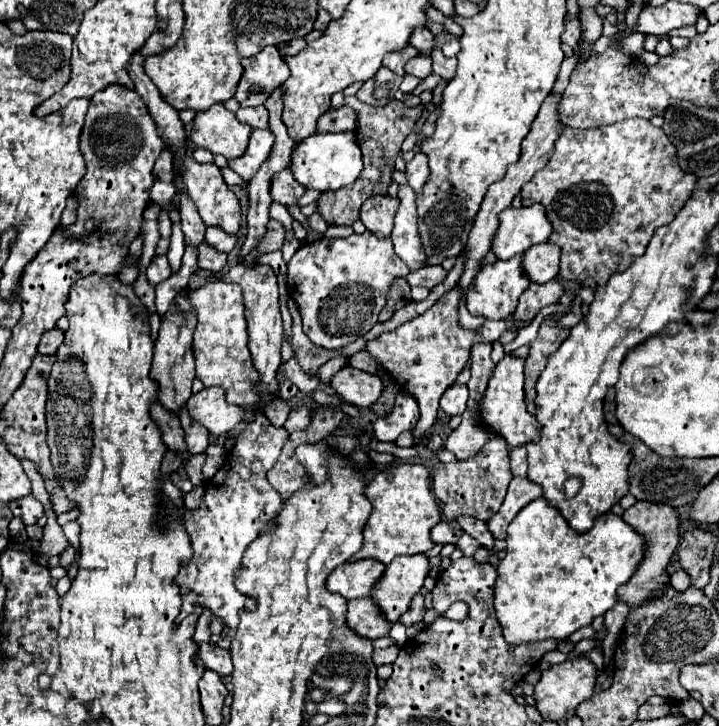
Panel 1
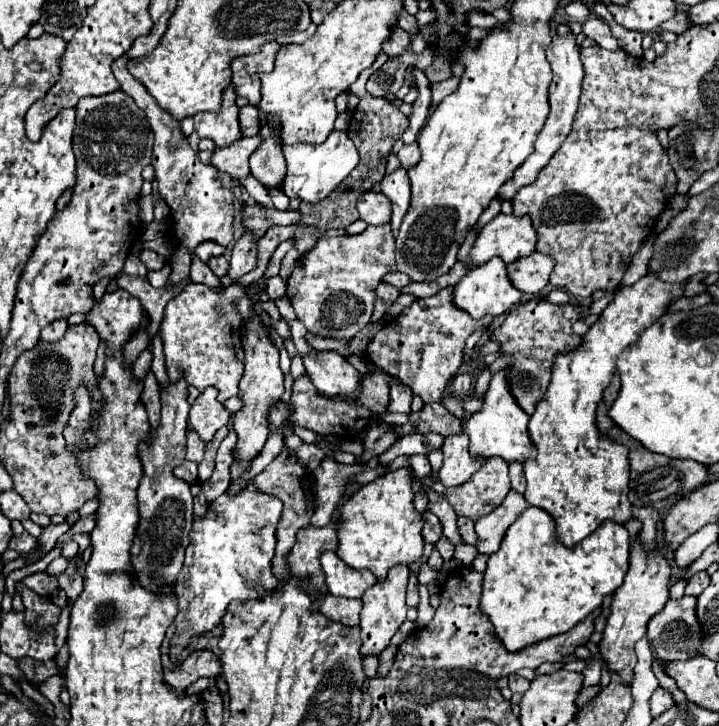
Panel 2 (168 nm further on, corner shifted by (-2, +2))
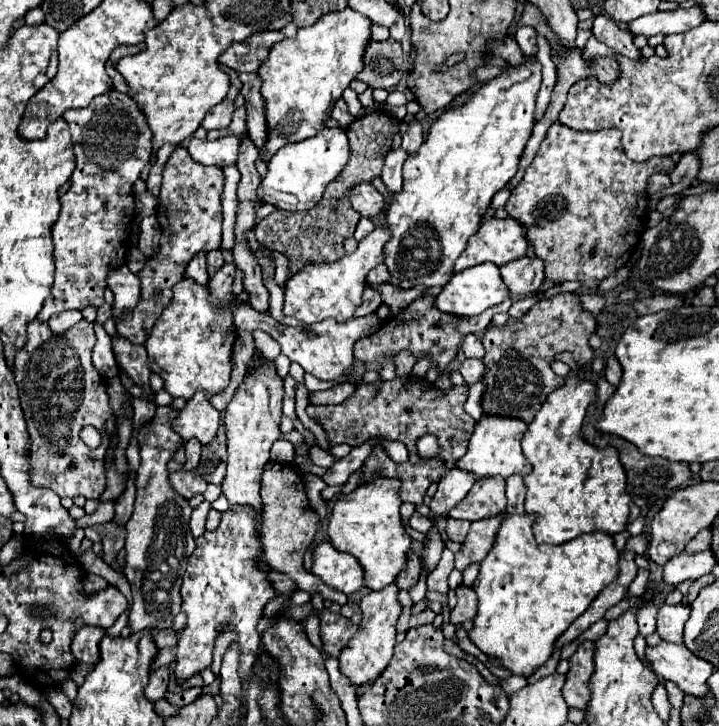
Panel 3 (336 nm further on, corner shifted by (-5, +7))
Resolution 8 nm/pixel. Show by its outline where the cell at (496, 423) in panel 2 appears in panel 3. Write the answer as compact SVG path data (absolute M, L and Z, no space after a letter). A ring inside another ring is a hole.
M483 416L477 422L475 432L469 440L467 454L461 456L455 466L459 470L475 474L475 478L493 478L493 476L509 478L513 474L527 476L531 468L521 452L521 438L525 430L527 430L527 424L521 424L521 420L501 420L501 416Z

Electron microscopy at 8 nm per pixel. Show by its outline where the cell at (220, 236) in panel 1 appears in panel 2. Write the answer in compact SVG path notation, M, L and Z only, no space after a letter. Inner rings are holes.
M204 241L204 243L200 243L200 245L196 247L196 255L198 255L202 261L208 261L208 259L214 257L214 255L224 255L224 251L226 251L226 247L216 245L214 241Z

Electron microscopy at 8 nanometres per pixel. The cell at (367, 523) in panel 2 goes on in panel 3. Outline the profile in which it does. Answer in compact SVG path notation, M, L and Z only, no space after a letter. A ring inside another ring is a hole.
M375 478L367 484L361 484L355 492L339 496L333 506L329 518L329 540L339 552L349 552L357 558L365 572L365 586L369 590L381 590L389 586L405 568L411 536L401 524L399 506L399 480L393 478Z

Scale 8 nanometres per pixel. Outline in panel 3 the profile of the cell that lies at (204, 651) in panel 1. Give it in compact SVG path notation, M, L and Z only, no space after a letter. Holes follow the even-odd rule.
M163 666L163 668L153 670L149 676L149 684L145 686L145 698L153 700L153 702L165 698L167 684L169 684L169 668Z

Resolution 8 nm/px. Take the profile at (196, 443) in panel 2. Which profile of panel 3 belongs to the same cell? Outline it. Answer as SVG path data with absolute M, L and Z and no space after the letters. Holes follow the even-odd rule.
M189 440L185 444L185 456L187 456L187 460L185 460L183 470L195 470L197 464L199 464L199 454L201 454L201 444L197 440Z

